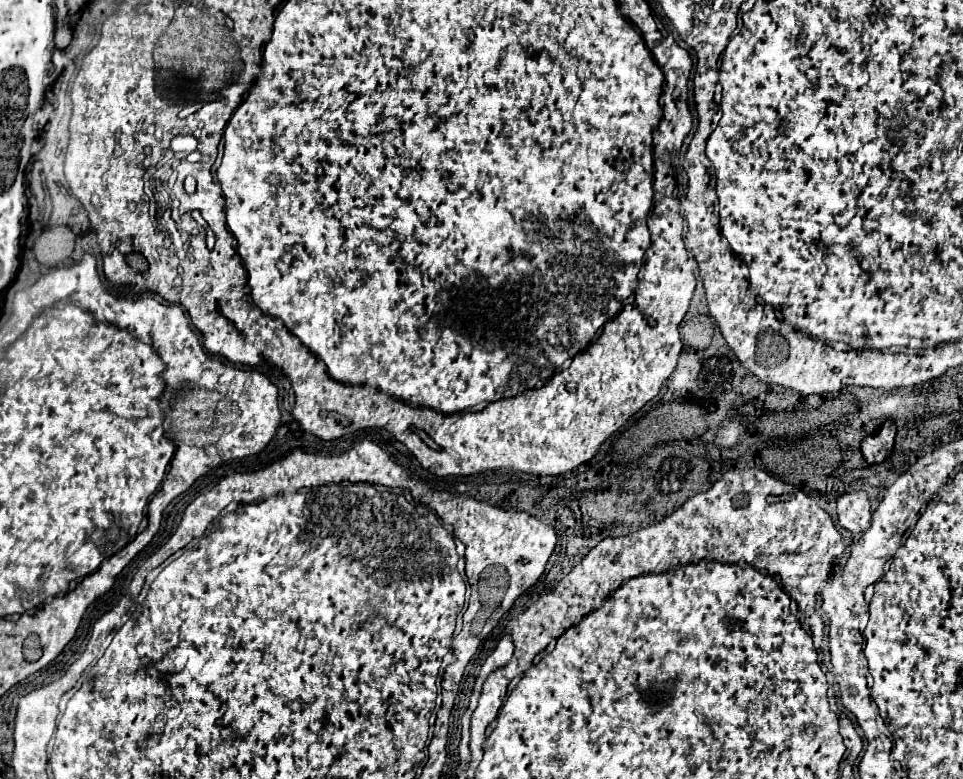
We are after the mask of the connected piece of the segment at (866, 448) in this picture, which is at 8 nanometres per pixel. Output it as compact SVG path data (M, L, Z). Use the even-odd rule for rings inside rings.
M891 420L883 422L877 434L865 436L861 442L861 452L867 460L867 464L879 464L883 462L891 450L893 450L893 440L895 440L895 424Z

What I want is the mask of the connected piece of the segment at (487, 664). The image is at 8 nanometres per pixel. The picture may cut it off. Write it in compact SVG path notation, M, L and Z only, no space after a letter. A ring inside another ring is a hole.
M507 634L507 636L503 636L501 640L499 640L499 644L497 644L497 648L493 650L493 654L489 656L484 662L479 672L479 678L477 678L477 682L483 678L483 684L487 677L489 676L489 672L493 672L491 668L501 668L501 666L505 666L509 660L511 660L511 656L513 656L513 640L511 640L511 636Z

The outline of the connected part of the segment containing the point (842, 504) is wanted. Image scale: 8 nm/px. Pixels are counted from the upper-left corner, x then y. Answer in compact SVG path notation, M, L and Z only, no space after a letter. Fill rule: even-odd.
M847 492L837 500L837 524L847 532L865 532L871 526L871 502L869 496L859 492Z

